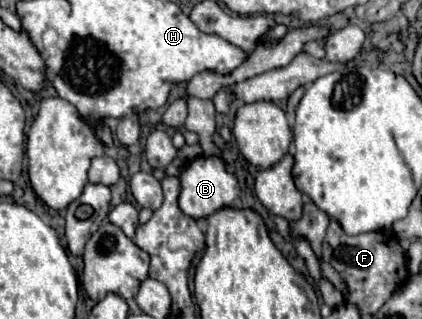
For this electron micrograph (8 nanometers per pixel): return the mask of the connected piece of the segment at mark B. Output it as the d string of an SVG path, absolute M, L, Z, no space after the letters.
M206 155L196 157L194 161L186 163L186 167L180 171L178 179L180 179L178 205L192 219L204 219L210 213L214 213L216 209L220 209L224 205L232 205L240 193L238 179L232 173L228 173L228 169L220 157L206 157Z

